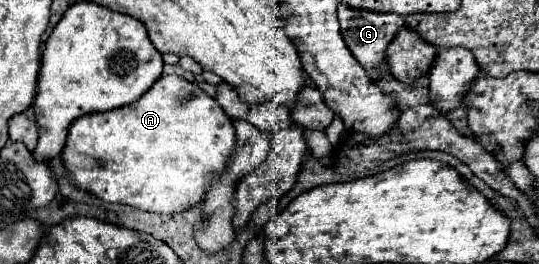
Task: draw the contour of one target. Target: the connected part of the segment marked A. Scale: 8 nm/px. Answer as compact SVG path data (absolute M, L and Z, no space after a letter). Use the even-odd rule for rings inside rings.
M162 75L138 101L134 101L130 105L124 105L124 107L118 107L118 109L112 109L112 111L106 111L106 113L84 115L84 117L72 121L72 125L68 127L68 137L66 137L66 143L64 143L64 149L62 149L60 157L62 157L62 163L64 163L66 171L70 173L70 179L74 181L74 185L78 189L82 189L82 191L88 191L88 193L96 195L102 201L122 203L122 205L130 205L130 207L138 207L142 211L154 211L154 213L180 213L180 211L186 211L186 209L190 209L190 207L194 207L194 205L198 205L202 201L208 185L214 179L218 179L220 173L224 171L224 165L230 159L234 143L236 143L234 125L222 113L222 107L216 103L216 99L208 97L198 85L186 81L186 79L182 79L178 75Z

